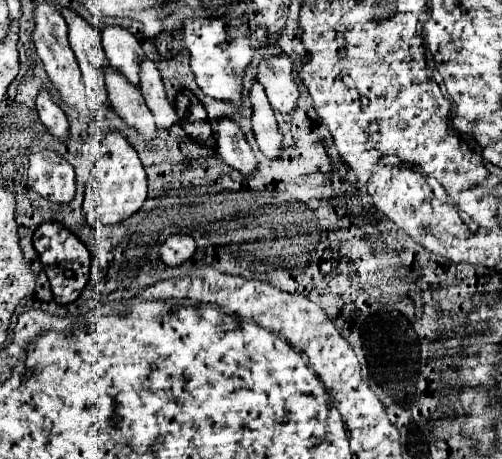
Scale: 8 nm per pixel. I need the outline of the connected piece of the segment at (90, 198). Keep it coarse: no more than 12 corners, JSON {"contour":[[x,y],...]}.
{"contour":[[106,134],[84,192],[88,224],[120,224],[146,200],[136,150]]}

